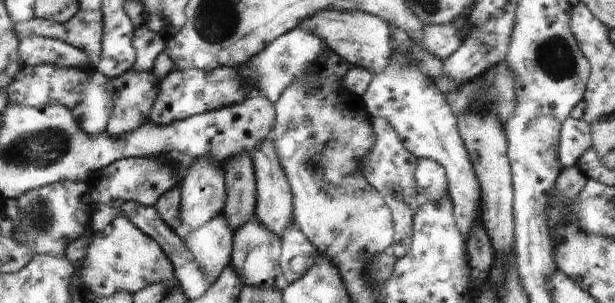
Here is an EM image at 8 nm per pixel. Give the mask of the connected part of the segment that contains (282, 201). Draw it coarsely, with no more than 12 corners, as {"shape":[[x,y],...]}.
{"shape":[[271,133],[259,141],[259,211],[281,238],[293,217],[293,193]]}

